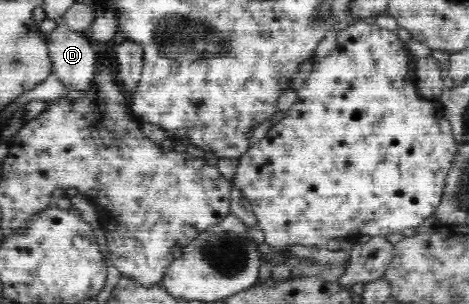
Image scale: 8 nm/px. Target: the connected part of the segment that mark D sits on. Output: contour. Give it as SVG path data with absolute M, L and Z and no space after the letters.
M58 25L48 36L52 71L68 89L87 89L95 77L97 49L87 32L77 33Z

